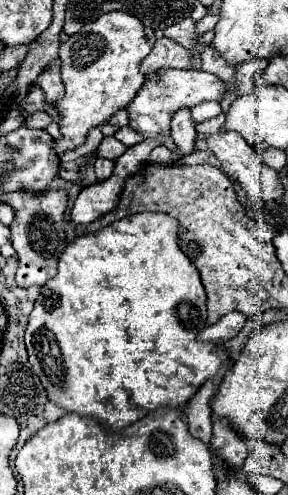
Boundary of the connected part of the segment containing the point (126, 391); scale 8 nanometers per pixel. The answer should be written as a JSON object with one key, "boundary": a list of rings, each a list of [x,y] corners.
{"boundary":[[[144,212],[144,214],[116,220],[108,226],[100,228],[98,232],[84,234],[64,248],[64,252],[58,260],[56,276],[50,278],[40,288],[40,296],[36,300],[32,314],[30,314],[30,320],[26,326],[26,336],[24,336],[32,370],[42,380],[42,384],[48,392],[48,398],[54,404],[62,406],[66,412],[76,412],[80,416],[96,418],[98,422],[108,426],[112,432],[118,432],[118,430],[134,424],[136,420],[144,418],[146,414],[150,414],[158,406],[182,408],[188,402],[188,398],[192,398],[208,378],[214,378],[220,374],[220,370],[228,358],[226,352],[222,350],[222,346],[196,340],[198,330],[206,326],[206,292],[204,292],[198,268],[182,252],[182,248],[178,244],[178,234],[180,234],[180,224],[176,218],[170,218],[168,214],[160,214],[160,212]]]}

